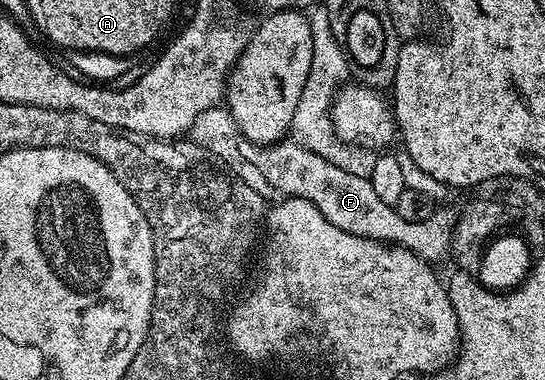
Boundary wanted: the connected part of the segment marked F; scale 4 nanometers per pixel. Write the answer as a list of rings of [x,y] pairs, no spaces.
[[[225,106],[203,110],[203,114],[199,114],[189,127],[187,136],[192,143],[206,148],[214,160],[224,165],[238,180],[251,186],[251,190],[259,193],[266,202],[303,198],[315,205],[331,226],[339,226],[339,230],[347,230],[347,234],[406,248],[426,262],[450,255],[453,231],[459,219],[458,209],[441,206],[425,222],[407,222],[399,218],[394,205],[382,202],[376,196],[367,176],[351,174],[289,138],[276,144],[251,142],[243,130],[239,130],[235,118]]]

